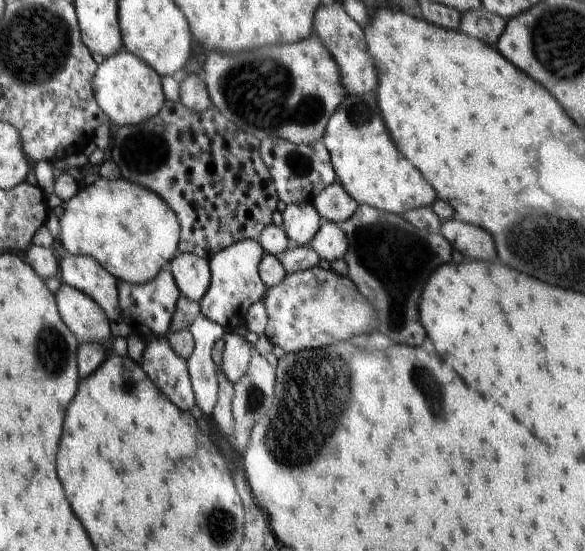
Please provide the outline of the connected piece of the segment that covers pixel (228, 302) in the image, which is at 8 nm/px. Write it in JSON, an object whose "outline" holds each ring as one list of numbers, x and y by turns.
{"outline":[[246,238,225,250,220,250,209,261,212,280,208,293,202,298,199,306,201,314,223,327,225,332,235,332,244,326,248,308,263,301,267,289,260,279,258,268,264,254,264,248,256,240]]}

